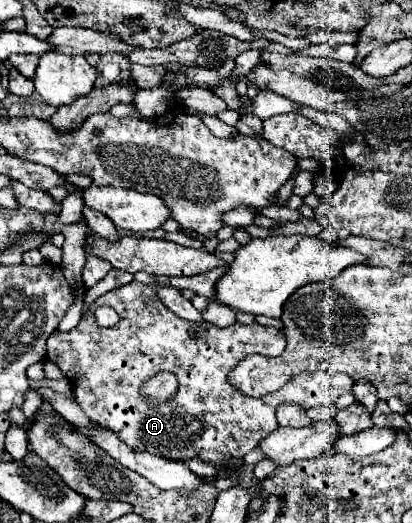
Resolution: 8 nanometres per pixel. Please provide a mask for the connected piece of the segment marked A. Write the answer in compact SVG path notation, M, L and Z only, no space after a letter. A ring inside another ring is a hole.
M132 281L128 285L122 285L122 287L116 287L108 293L104 293L102 297L98 297L90 305L90 309L86 311L82 321L72 331L66 331L66 333L56 331L46 339L46 357L52 363L56 363L64 371L64 375L70 379L70 383L74 385L76 403L94 423L98 423L106 429L112 429L122 441L126 441L126 445L132 445L132 449L148 451L152 455L160 455L164 459L176 459L176 461L198 457L198 459L202 459L206 463L214 463L214 465L226 465L232 459L244 457L268 433L272 433L276 429L276 407L278 405L294 403L302 409L320 407L320 405L334 405L340 395L344 395L352 389L354 381L348 375L326 373L326 371L300 373L300 375L292 377L276 393L264 395L260 399L248 397L228 383L230 371L244 357L248 357L252 353L278 357L278 355L282 355L284 349L286 349L286 339L284 339L282 329L264 327L260 323L242 325L238 321L230 327L224 327L224 329L216 327L212 323L206 323L206 321L190 323L190 321L174 315L158 299L152 285L144 285L138 281ZM100 305L110 305L120 315L120 323L110 327L110 329L98 327L98 323L94 319L94 311ZM190 327L198 331L198 339L192 339L188 335ZM160 371L174 373L178 377L178 383L180 383L178 395L170 401L170 405L152 405L148 399L144 399L140 395L142 383Z

